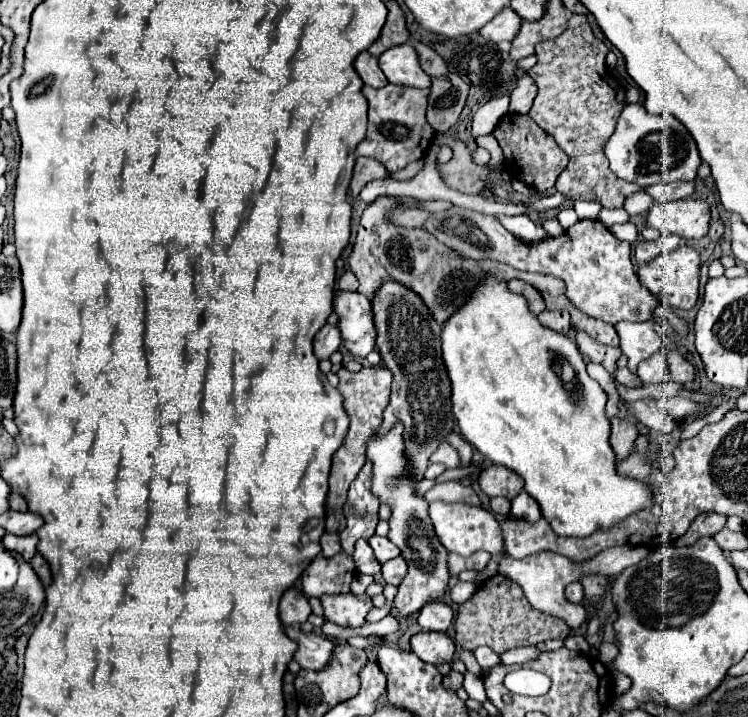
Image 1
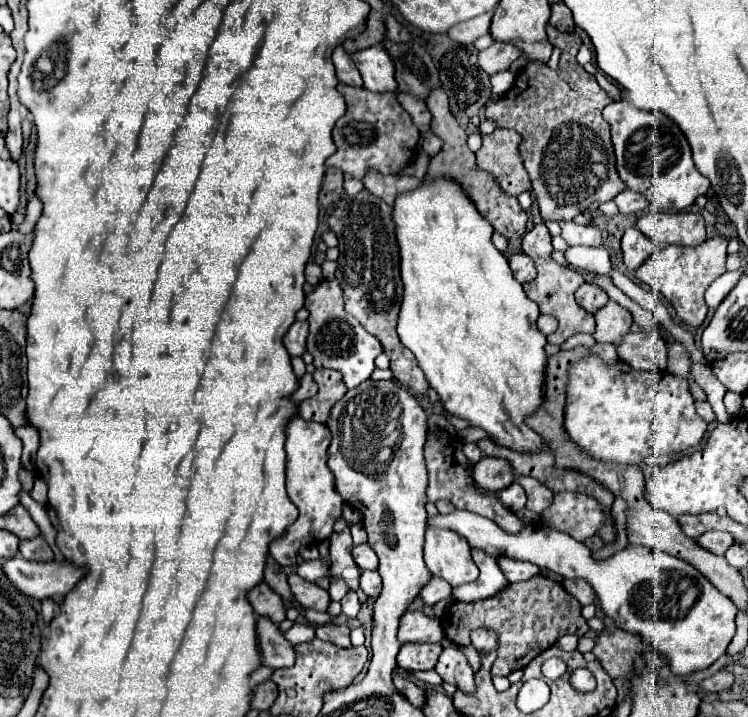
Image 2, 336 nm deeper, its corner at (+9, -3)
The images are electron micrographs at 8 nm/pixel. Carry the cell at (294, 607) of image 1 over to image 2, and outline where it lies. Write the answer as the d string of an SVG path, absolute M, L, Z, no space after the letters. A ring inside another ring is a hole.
M258 583L256 587L252 587L248 591L248 601L250 601L254 613L270 617L276 625L286 619L286 609L284 609L282 597L276 591L272 591L266 583Z

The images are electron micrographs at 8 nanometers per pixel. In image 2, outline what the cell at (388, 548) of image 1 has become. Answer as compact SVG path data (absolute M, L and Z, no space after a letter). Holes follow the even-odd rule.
M368 543L364 545L356 545L352 549L352 557L354 557L354 563L364 571L364 569L378 569L378 557L376 553L372 551L372 547Z

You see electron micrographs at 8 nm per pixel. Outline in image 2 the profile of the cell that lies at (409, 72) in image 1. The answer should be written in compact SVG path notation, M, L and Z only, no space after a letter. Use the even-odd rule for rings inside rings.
M382 45L356 51L352 59L362 75L364 89L376 93L386 93L386 91L396 93L398 85L394 79L394 63Z

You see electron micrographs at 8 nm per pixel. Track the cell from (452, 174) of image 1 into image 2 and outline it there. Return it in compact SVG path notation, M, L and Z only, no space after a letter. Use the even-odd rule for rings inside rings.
M432 89L432 93L426 97L426 105L428 105L430 113L432 113L430 129L444 141L442 151L440 151L436 157L432 157L426 177L428 177L428 179L436 179L436 177L452 177L452 179L456 179L458 183L462 183L464 191L466 191L466 193L470 195L470 199L476 203L478 211L492 223L492 227L494 227L500 235L504 235L506 239L522 237L524 231L526 231L526 221L528 221L526 213L522 211L522 207L520 207L520 203L518 203L516 197L510 197L510 195L506 195L506 193L500 189L500 185L498 185L496 177L492 177L492 173L478 169L476 157L474 157L474 153L468 149L468 145L466 145L466 131L456 123L456 119L454 119L452 113L450 113L446 93L444 93L442 89Z

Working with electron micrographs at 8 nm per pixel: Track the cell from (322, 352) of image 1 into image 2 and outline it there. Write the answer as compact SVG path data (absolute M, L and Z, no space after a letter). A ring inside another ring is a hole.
M294 321L290 325L290 329L286 331L282 343L284 343L286 351L294 357L294 355L302 355L306 351L306 337L308 337L308 323L306 321Z

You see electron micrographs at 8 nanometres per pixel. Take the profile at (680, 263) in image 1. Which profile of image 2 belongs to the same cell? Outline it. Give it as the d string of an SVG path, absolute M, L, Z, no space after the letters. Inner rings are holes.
M720 235L704 241L698 247L668 245L656 251L652 257L648 257L648 261L644 261L644 265L640 265L634 275L642 283L646 283L652 291L662 293L672 303L672 307L676 309L678 317L684 323L692 327L700 327L708 315L704 291L714 279L726 273L726 245L728 245L728 239Z

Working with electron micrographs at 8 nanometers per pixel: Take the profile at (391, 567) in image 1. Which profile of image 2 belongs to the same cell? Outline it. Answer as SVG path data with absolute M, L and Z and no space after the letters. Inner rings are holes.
M362 571L360 589L368 597L378 597L380 595L380 589L382 589L382 577L380 577L380 573L378 571Z

